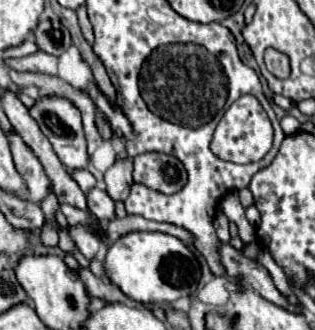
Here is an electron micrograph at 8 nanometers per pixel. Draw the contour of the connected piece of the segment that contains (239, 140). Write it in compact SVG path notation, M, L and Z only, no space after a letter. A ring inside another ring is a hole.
M244 95L236 103L232 103L232 107L224 113L222 121L216 127L210 149L220 159L230 159L232 163L252 163L260 161L268 153L270 143L272 143L272 125L266 111L262 109L256 97Z

